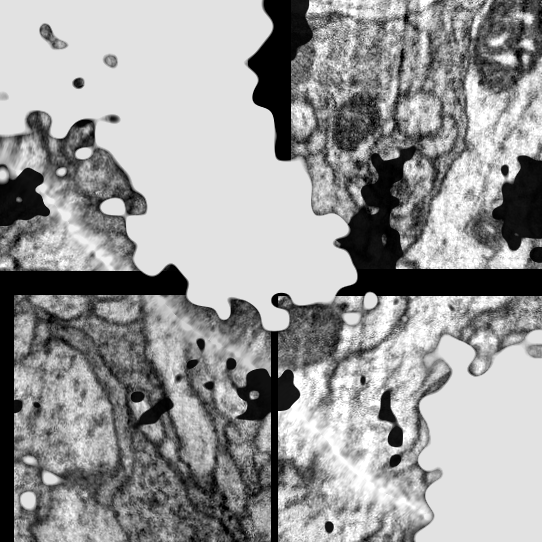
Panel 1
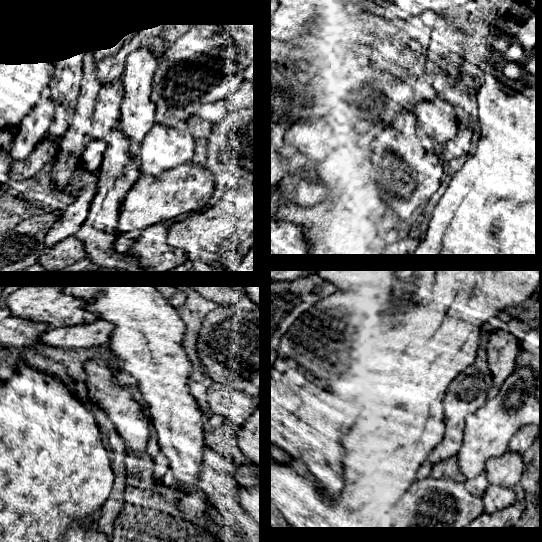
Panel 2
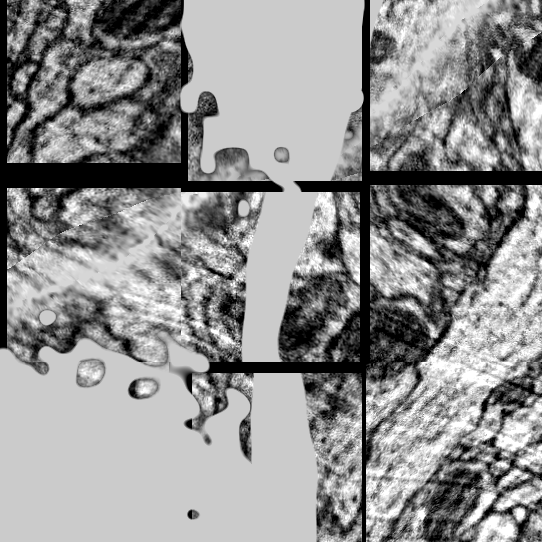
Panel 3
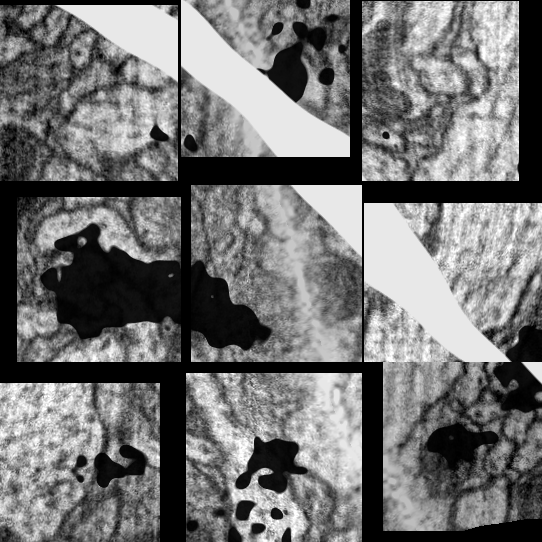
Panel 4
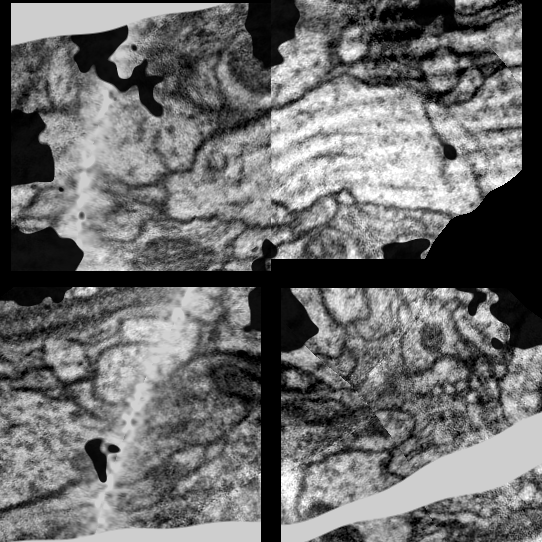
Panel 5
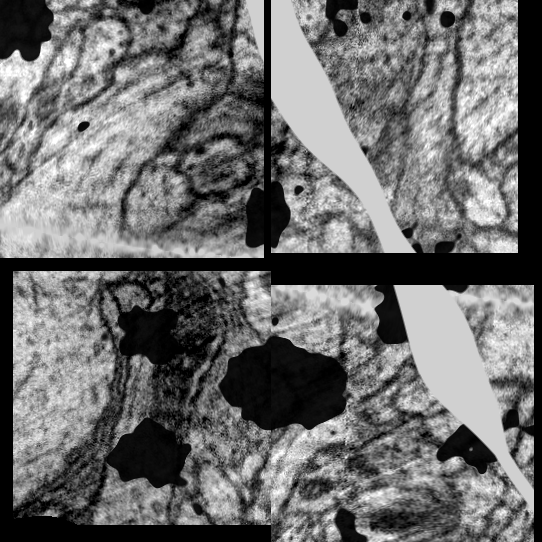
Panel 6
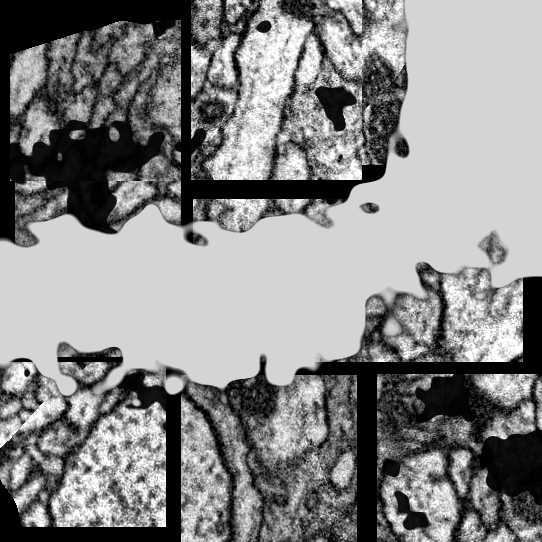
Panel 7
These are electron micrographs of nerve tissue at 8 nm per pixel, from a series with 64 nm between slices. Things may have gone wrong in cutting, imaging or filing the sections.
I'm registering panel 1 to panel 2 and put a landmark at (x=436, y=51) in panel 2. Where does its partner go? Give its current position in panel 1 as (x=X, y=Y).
(x=420, y=54)

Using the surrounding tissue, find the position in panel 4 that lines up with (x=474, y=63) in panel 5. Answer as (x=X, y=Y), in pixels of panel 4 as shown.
(x=455, y=52)

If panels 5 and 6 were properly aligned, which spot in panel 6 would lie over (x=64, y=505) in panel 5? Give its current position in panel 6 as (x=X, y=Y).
(x=451, y=49)

